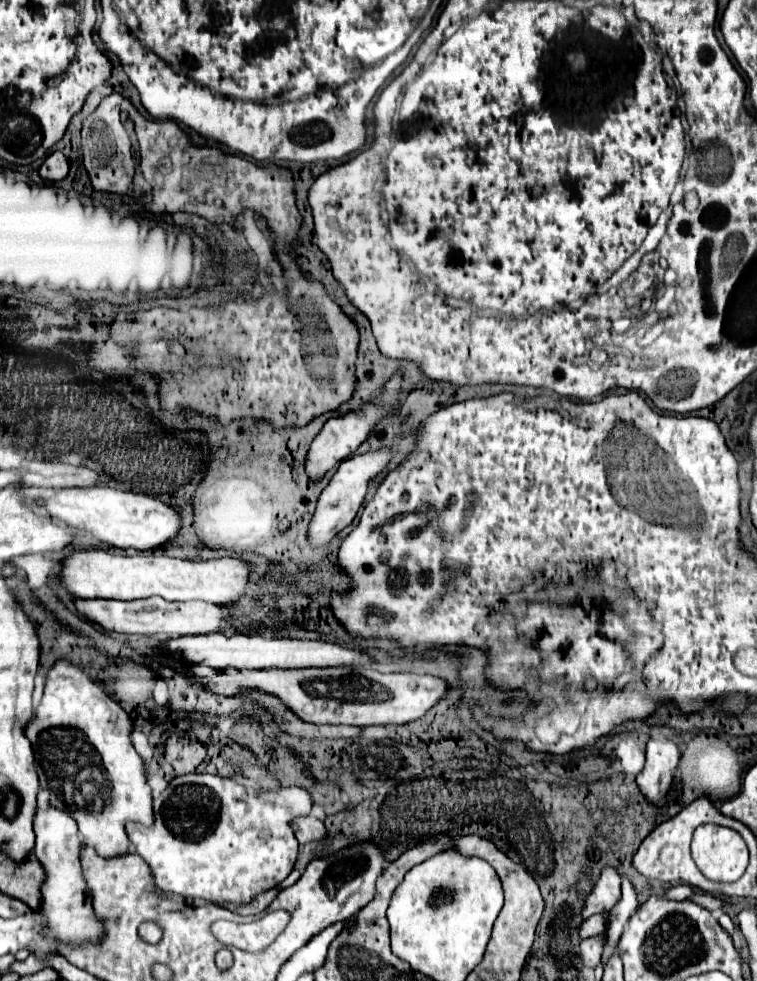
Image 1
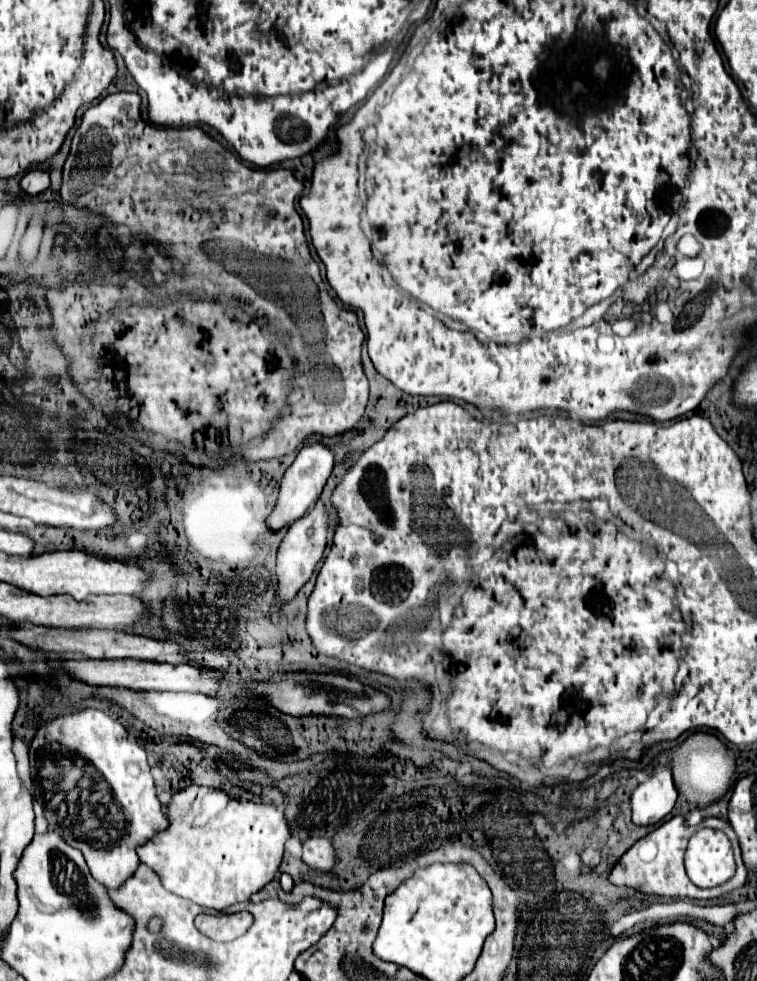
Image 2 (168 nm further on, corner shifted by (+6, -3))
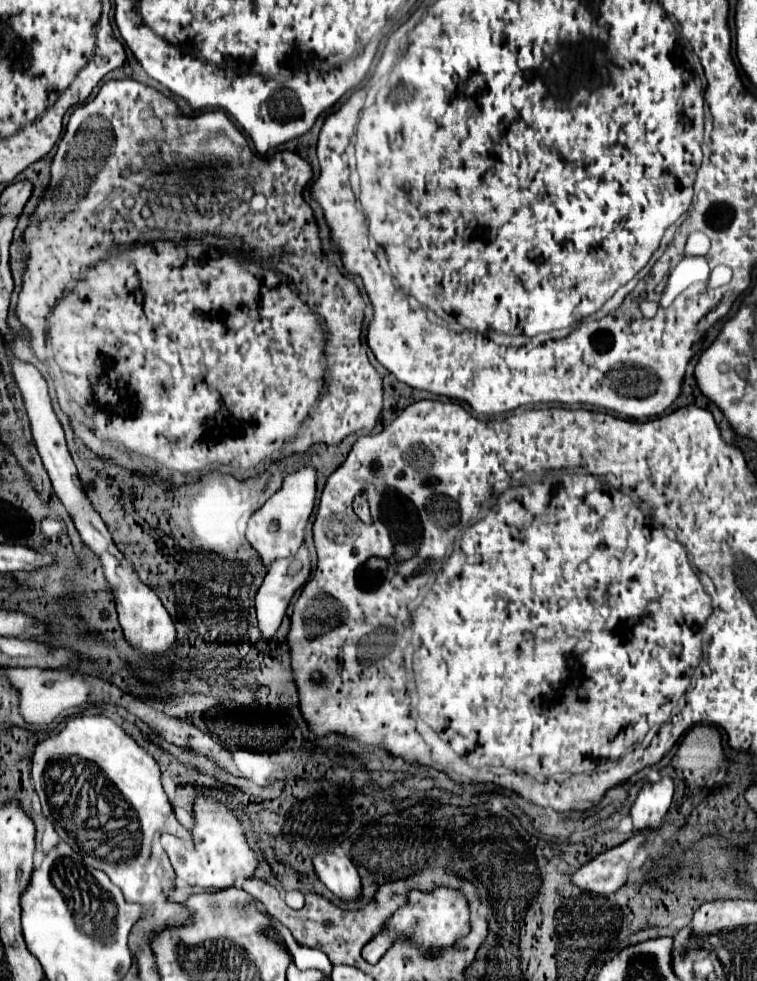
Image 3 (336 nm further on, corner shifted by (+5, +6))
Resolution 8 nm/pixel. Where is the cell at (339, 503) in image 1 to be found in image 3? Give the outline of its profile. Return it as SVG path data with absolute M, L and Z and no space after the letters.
M302 544L298 548L298 552L292 556L292 558L280 558L276 562L272 562L272 566L268 568L268 574L256 594L256 614L258 614L258 624L260 624L260 630L262 630L262 636L268 640L274 636L274 632L278 630L284 614L286 614L286 608L294 596L294 592L306 584L306 580L310 578L310 572L312 572L312 562L310 562L310 552L306 548L306 544Z

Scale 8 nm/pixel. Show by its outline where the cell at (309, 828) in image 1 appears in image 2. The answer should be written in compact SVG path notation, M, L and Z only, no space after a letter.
M311 837L303 843L303 861L321 873L333 873L337 857L335 849L325 837Z

